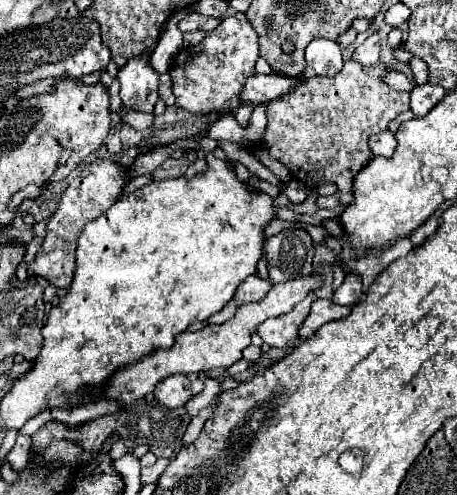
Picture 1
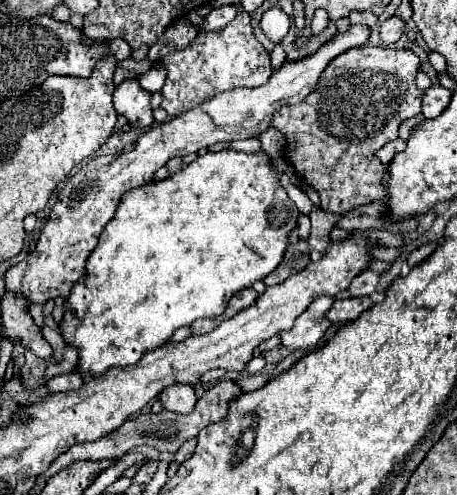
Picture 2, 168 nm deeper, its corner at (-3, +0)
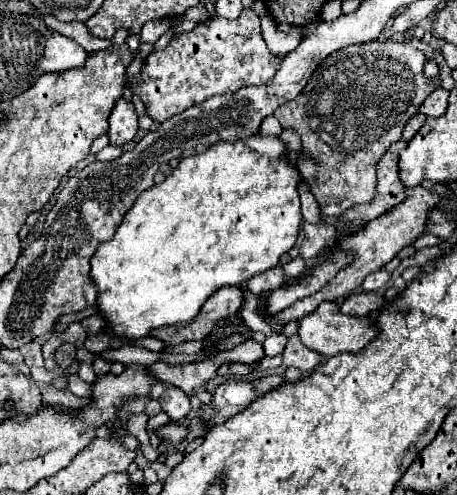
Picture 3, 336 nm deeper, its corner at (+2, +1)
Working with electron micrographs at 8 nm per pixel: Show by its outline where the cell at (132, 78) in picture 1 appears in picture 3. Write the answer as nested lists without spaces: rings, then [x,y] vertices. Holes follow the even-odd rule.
[[[119,98],[111,110],[109,116],[109,138],[111,144],[123,146],[125,142],[133,140],[139,130],[139,116],[135,112],[133,102],[127,102],[125,98]]]

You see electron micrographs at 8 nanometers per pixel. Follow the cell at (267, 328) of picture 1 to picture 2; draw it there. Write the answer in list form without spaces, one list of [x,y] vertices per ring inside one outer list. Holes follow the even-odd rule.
[[[330,297],[316,299],[310,305],[310,311],[304,311],[296,319],[296,323],[290,331],[280,333],[282,335],[282,345],[288,347],[290,351],[314,347],[322,339],[326,329],[330,327],[330,319],[326,319],[326,311],[330,309],[330,305],[332,305]]]

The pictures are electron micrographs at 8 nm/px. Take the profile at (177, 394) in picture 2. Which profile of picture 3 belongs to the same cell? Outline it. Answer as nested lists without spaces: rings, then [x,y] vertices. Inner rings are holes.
[[[167,388],[161,396],[159,396],[159,404],[163,408],[163,412],[175,422],[185,418],[191,412],[191,404],[189,404],[189,396],[179,390],[179,388]]]

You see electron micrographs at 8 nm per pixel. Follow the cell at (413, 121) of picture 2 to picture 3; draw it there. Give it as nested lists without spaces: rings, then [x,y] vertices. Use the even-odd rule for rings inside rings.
[[[415,114],[415,116],[405,124],[405,130],[403,130],[403,136],[401,136],[401,138],[403,138],[405,142],[409,142],[409,140],[417,134],[417,130],[421,128],[423,120],[425,120],[425,116],[423,116],[423,114]]]

